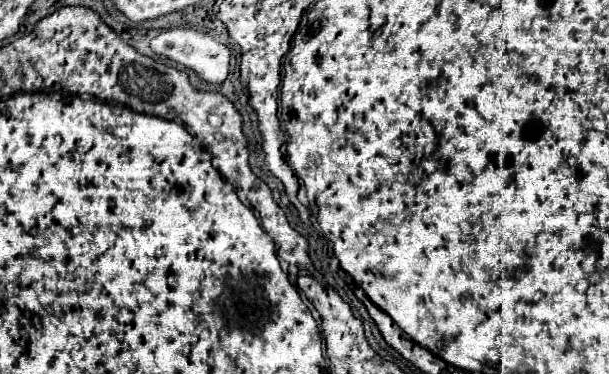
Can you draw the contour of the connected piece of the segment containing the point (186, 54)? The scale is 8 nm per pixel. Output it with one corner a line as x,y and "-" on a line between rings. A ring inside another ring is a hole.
170,28
160,32
152,42
150,48
156,54
162,54
178,64
184,64
186,68
192,68
202,80
206,80
208,84
222,84
224,78
228,76
228,64
230,64
230,50
216,42
214,38
198,32
198,30
190,30
190,28

